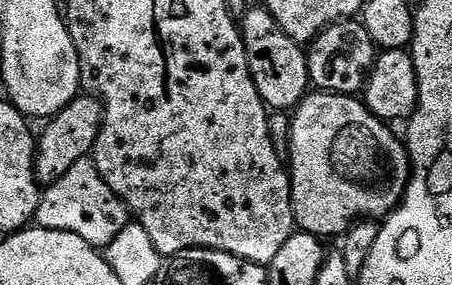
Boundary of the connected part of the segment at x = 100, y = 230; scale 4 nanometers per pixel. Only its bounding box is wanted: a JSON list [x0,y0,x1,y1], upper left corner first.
[36,159,131,249]

